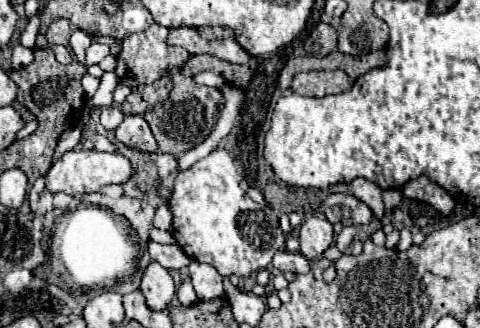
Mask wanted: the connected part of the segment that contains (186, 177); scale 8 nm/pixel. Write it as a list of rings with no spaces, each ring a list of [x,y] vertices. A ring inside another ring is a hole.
[[[211,151],[191,169],[179,171],[169,209],[173,215],[173,237],[195,261],[213,265],[221,275],[251,277],[267,267],[277,249],[285,249],[279,217],[267,205],[255,203],[239,187],[239,171],[227,151]]]

